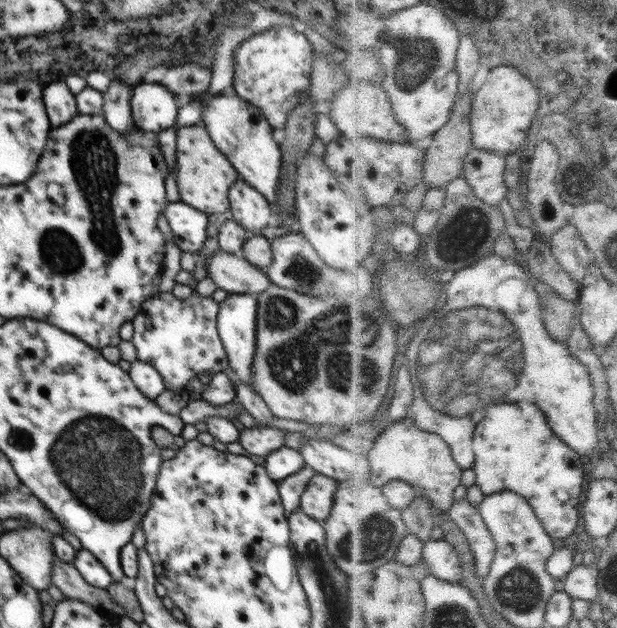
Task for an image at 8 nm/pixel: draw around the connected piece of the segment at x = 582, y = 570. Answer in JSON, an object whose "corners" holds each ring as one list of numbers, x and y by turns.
{"corners":[[578,565,564,580,565,590,573,598,583,598,589,601,600,601,599,565]]}

